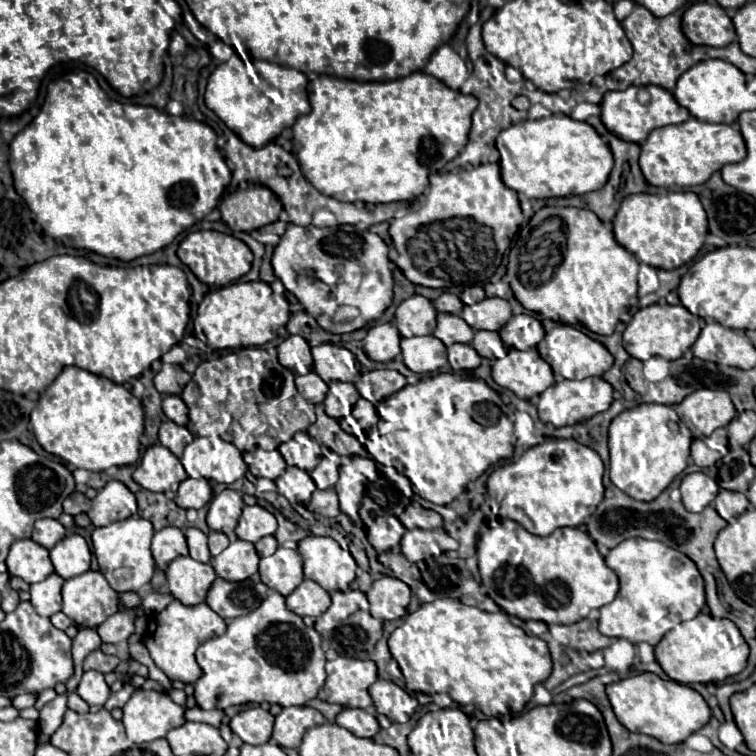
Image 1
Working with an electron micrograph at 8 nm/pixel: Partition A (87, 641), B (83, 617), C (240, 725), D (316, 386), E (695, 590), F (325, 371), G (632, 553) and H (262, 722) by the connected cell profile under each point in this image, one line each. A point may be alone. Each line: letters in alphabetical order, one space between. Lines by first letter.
A
B
C H
D
E G
F

